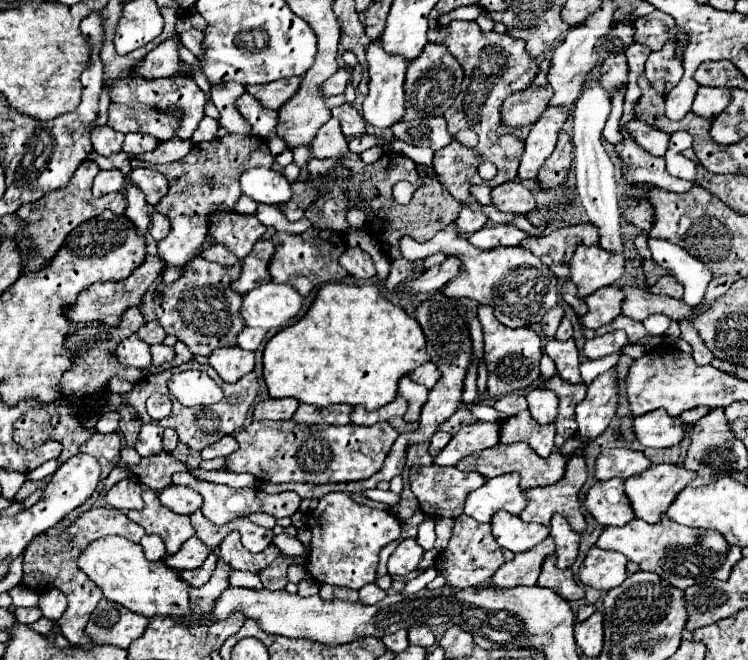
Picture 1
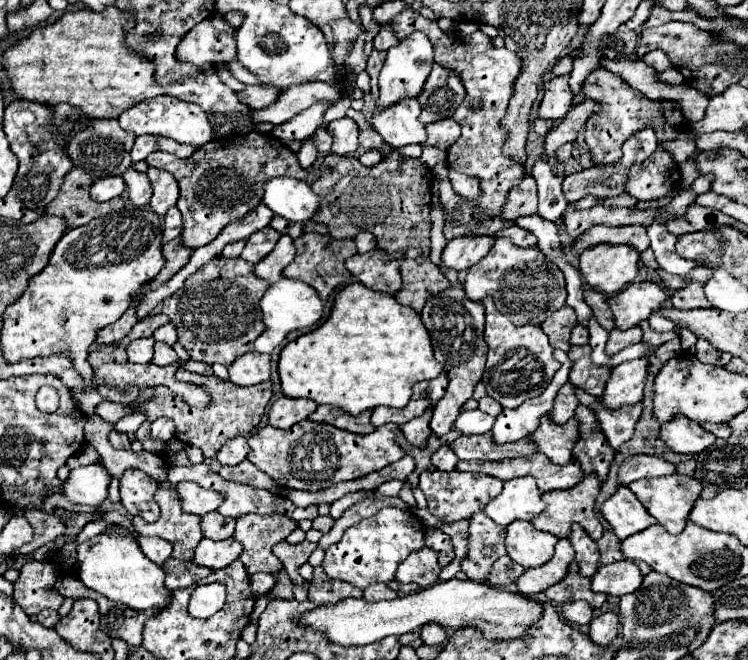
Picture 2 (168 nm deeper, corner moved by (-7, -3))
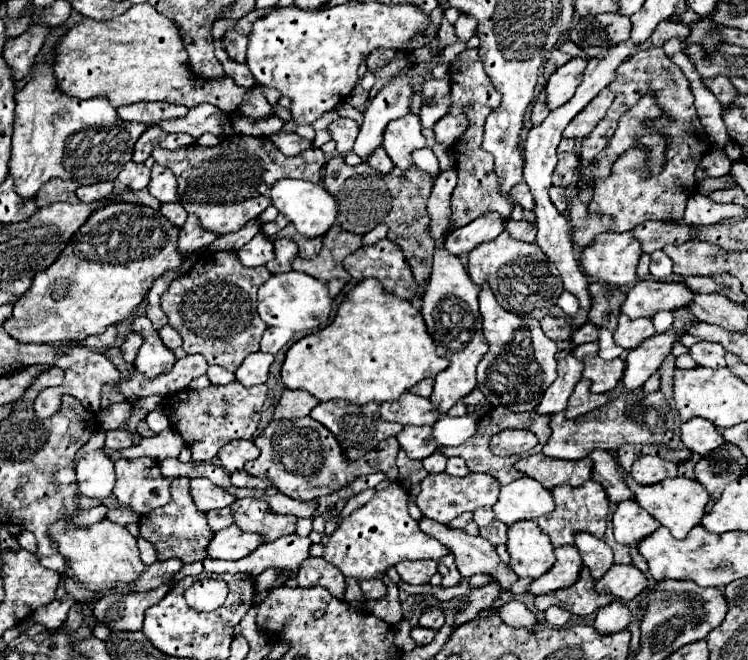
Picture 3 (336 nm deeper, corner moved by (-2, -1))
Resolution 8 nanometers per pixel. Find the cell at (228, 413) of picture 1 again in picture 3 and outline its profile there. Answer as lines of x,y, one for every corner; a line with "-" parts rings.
237,380
225,386
209,386
205,390
185,390
177,392
175,396
169,396
169,404
165,408
171,426
175,432
181,434
185,444
189,446
193,460
197,462
209,462
213,460
219,450
237,438
251,438
259,426
261,408
267,398
267,386
251,386
243,388

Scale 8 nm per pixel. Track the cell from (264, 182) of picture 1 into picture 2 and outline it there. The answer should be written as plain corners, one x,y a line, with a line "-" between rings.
268,178
262,202
290,222
306,222
318,210
318,198
310,186
296,178

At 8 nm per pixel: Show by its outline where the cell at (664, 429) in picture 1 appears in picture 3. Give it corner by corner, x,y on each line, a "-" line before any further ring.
701,418
689,420
681,426
681,440
691,452
697,452
701,456
711,454
715,448
725,444
715,424
711,424
709,420
701,420

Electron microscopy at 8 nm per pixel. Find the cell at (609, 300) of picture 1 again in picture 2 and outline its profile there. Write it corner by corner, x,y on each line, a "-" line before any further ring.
634,282
608,298
608,308
614,316
618,330
628,330
640,320
646,320
654,310
662,306
666,292
652,282

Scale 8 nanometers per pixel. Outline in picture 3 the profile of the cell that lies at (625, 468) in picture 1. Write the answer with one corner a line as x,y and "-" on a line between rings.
641,456
635,460
635,464
631,468
631,476
637,484
651,486
651,484
657,484
665,478
675,478
677,464
663,460
659,456

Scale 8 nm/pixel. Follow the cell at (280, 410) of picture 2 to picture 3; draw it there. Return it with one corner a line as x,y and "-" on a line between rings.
285,390
279,404
275,406
275,420
295,420
309,416
309,412
319,404
315,396
307,390

